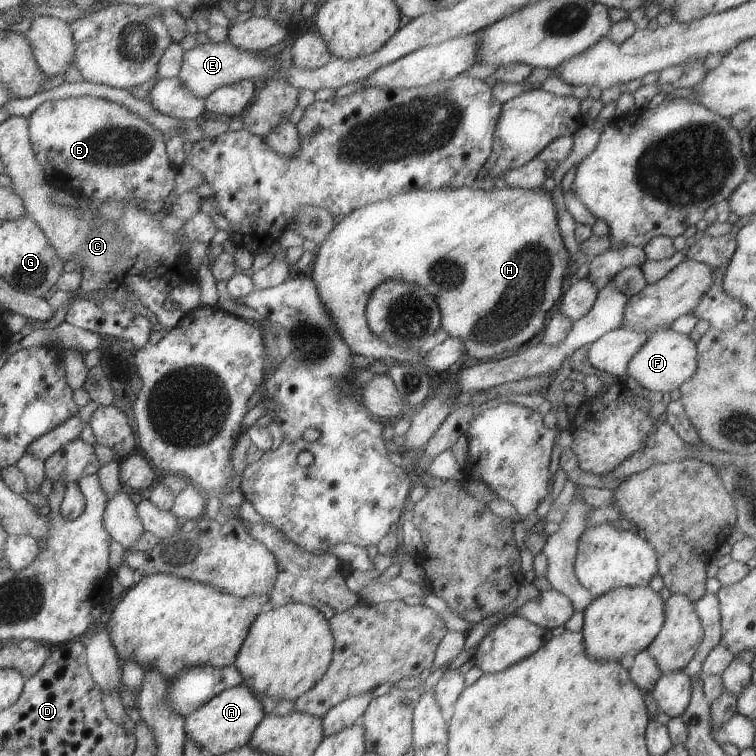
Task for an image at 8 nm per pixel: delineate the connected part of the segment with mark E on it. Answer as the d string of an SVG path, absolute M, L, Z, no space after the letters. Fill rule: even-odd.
M225 41L222 43L211 43L196 45L187 50L183 55L183 63L178 74L180 82L198 98L205 98L212 94L220 86L240 82L249 78L260 78L264 80L278 70L278 64L272 58L264 58L257 52L246 52L242 48L236 48L234 44Z

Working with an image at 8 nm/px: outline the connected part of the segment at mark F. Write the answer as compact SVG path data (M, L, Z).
M658 329L648 336L644 346L632 356L626 368L628 380L643 391L661 392L669 395L673 390L691 379L698 366L698 350L696 342L687 334L679 333L674 329Z

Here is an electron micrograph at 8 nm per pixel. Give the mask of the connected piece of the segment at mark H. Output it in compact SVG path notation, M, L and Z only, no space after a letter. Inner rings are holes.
M476 186L427 191L418 188L397 194L392 200L357 208L338 222L315 251L312 280L330 320L348 348L354 355L360 354L371 361L394 358L408 363L421 362L425 353L392 346L366 324L368 298L384 282L404 280L432 294L440 308L441 327L448 336L460 338L464 342L464 354L470 358L486 360L517 349L543 332L546 312L554 308L567 286L564 278L571 257L560 235L550 191L518 187L484 190Z

